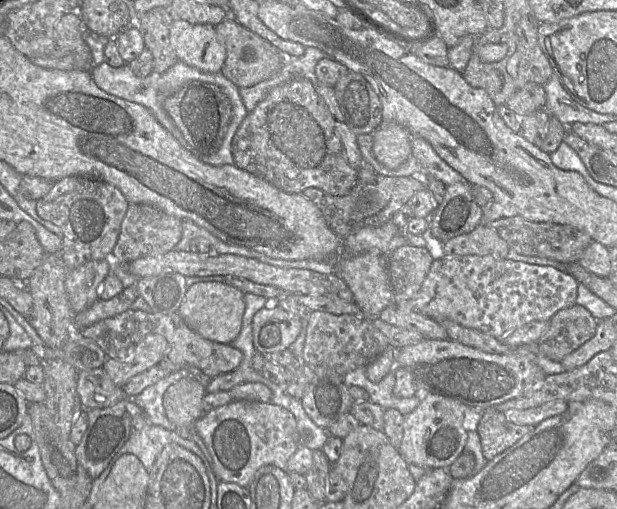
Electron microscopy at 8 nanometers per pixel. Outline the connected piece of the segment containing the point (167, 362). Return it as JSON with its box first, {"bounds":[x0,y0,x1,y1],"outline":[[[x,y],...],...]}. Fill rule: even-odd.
{"bounds":[77,309,243,378],"outline":[[[128,309],[114,317],[101,320],[77,331],[77,335],[95,342],[103,350],[107,358],[121,362],[133,360],[136,345],[147,334],[158,334],[167,340],[169,344],[168,351],[158,366],[171,372],[193,366],[206,376],[214,378],[235,370],[243,360],[242,352],[231,344],[222,344],[205,339],[191,330],[178,312],[164,315]]]}

